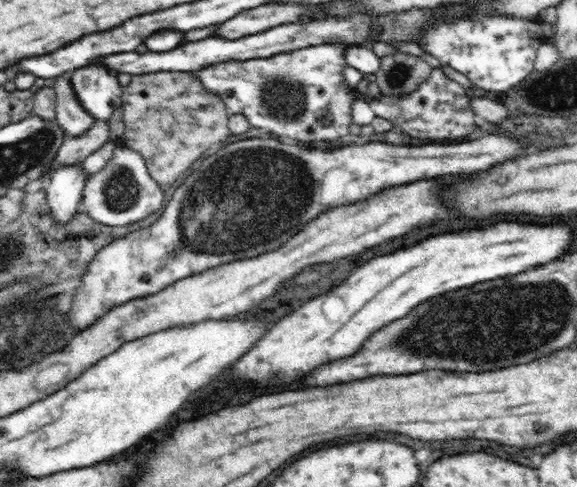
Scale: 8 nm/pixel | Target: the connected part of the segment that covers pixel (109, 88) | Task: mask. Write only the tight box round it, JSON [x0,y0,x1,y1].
[70,62,123,121]

